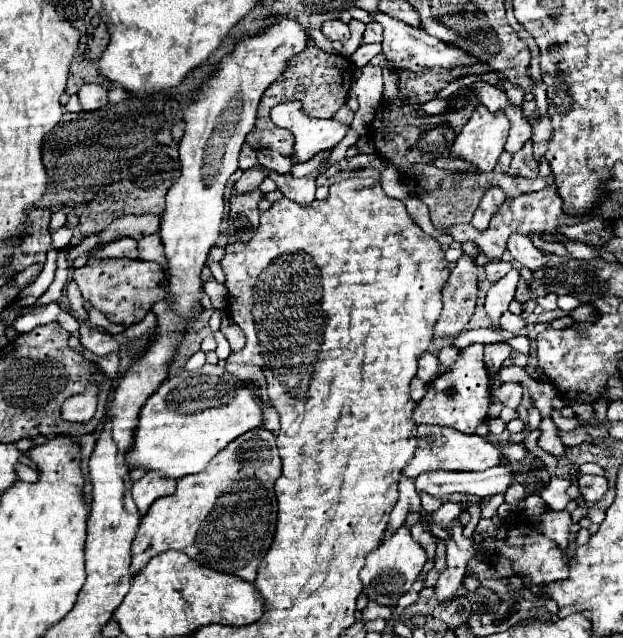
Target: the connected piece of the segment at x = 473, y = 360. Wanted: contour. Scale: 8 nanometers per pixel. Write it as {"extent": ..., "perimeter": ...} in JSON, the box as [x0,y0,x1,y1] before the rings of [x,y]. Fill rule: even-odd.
{"extent":[411,353,489,433],"perimeter":[[[461,353],[459,359],[451,365],[449,373],[439,375],[429,383],[425,397],[417,403],[411,419],[415,425],[423,423],[445,423],[461,433],[475,433],[479,425],[487,421],[487,405],[489,405],[489,373],[483,365],[481,355]]]}

